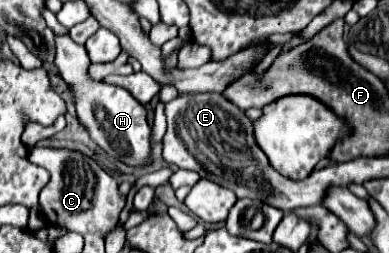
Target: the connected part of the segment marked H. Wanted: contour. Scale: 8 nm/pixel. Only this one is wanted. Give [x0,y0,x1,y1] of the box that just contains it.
[56,36,152,168]

